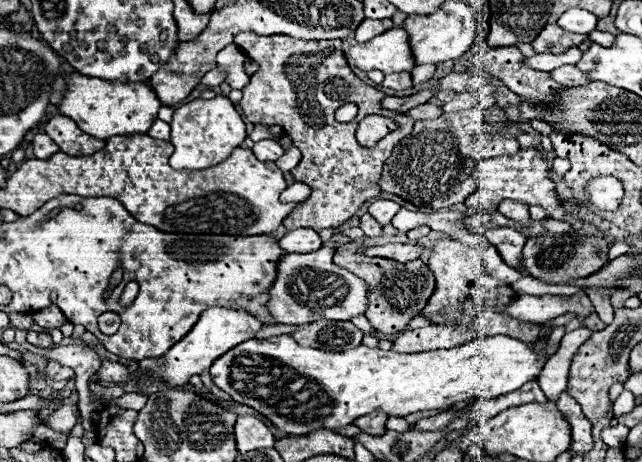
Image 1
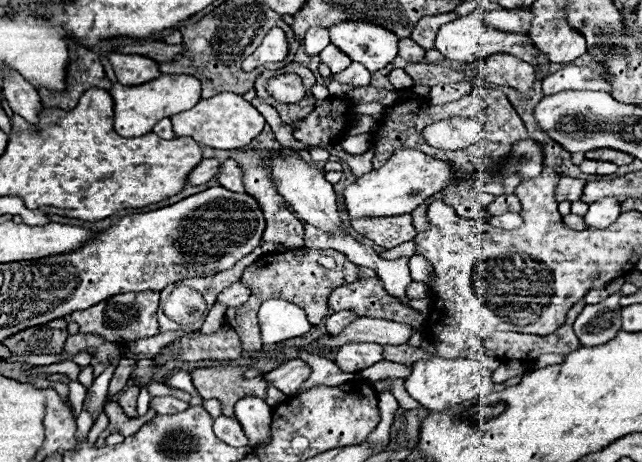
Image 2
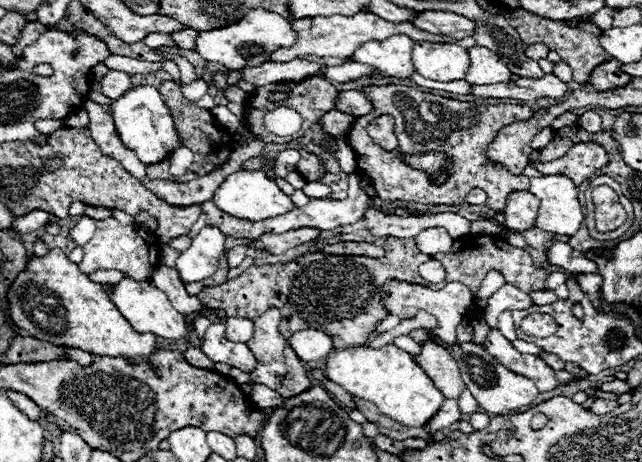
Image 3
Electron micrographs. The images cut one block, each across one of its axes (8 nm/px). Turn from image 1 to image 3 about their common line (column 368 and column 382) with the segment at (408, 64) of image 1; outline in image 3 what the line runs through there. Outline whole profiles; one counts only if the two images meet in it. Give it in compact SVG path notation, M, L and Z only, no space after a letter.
M396 34L386 40L370 40L362 44L350 60L374 66L394 78L408 78L414 72L412 46L414 42L408 36Z

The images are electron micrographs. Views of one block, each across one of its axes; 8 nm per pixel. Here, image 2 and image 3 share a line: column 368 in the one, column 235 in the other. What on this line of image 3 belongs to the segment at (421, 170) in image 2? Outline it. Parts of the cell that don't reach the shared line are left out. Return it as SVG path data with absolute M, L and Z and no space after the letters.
M240 170L240 172L234 172L230 174L218 188L218 192L212 196L212 202L228 212L230 216L236 216L236 218L242 218L242 220L252 220L252 222L260 222L260 220L266 220L266 218L274 218L274 216L280 216L288 210L292 210L292 200L290 196L286 196L274 180L270 180L266 176L264 170Z

